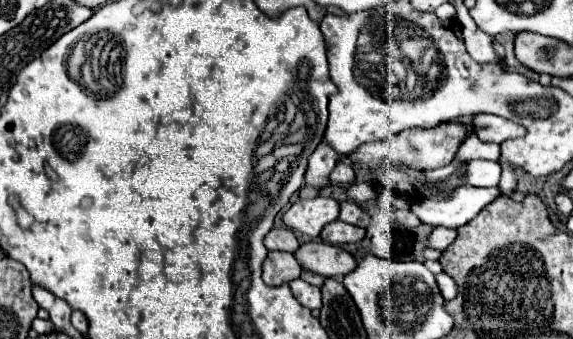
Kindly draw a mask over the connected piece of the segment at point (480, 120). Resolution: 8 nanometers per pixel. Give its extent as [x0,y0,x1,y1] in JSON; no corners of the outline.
[471,115,525,143]

